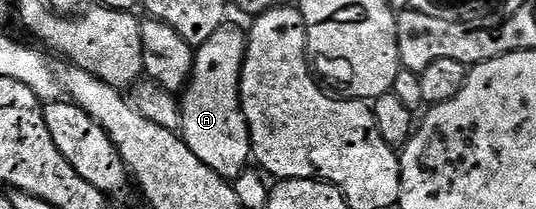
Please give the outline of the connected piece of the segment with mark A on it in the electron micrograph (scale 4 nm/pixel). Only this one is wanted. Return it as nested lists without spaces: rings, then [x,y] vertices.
[[[226,24],[203,45],[196,47],[193,74],[179,98],[182,140],[220,178],[232,180],[250,165],[249,125],[241,111],[241,73],[245,63],[246,31]]]

